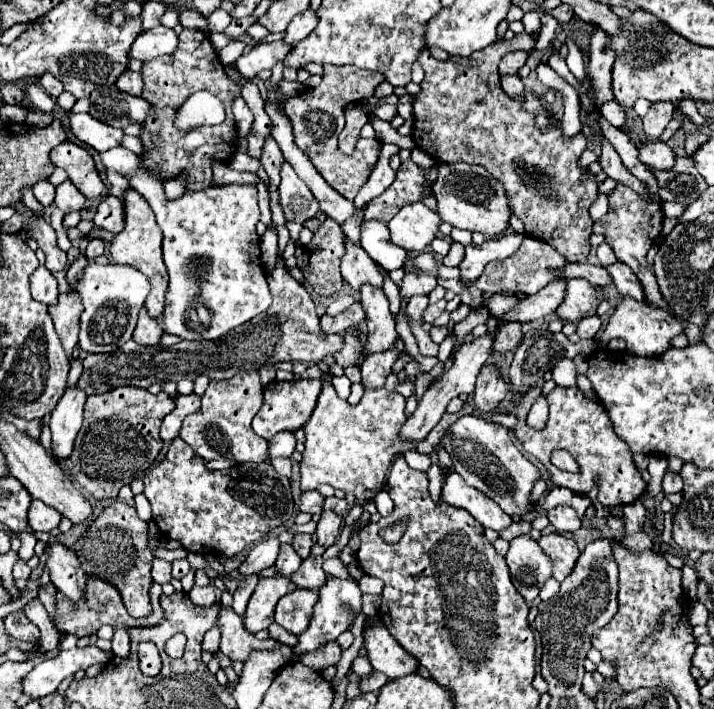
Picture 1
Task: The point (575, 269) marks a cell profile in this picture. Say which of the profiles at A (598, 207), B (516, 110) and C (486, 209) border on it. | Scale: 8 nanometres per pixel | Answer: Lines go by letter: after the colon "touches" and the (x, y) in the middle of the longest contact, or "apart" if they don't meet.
A: apart
B: touches (576, 262)
C: apart

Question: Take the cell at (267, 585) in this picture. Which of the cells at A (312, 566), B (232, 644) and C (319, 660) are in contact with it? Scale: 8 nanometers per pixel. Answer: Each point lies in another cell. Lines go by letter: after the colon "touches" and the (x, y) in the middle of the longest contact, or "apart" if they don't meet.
A: touches (293, 582)
B: touches (246, 627)
C: apart

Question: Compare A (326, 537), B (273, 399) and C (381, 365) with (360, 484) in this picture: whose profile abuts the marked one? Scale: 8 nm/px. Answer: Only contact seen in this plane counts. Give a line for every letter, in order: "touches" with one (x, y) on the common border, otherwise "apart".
A: apart
B: touches (315, 404)
C: touches (373, 388)

